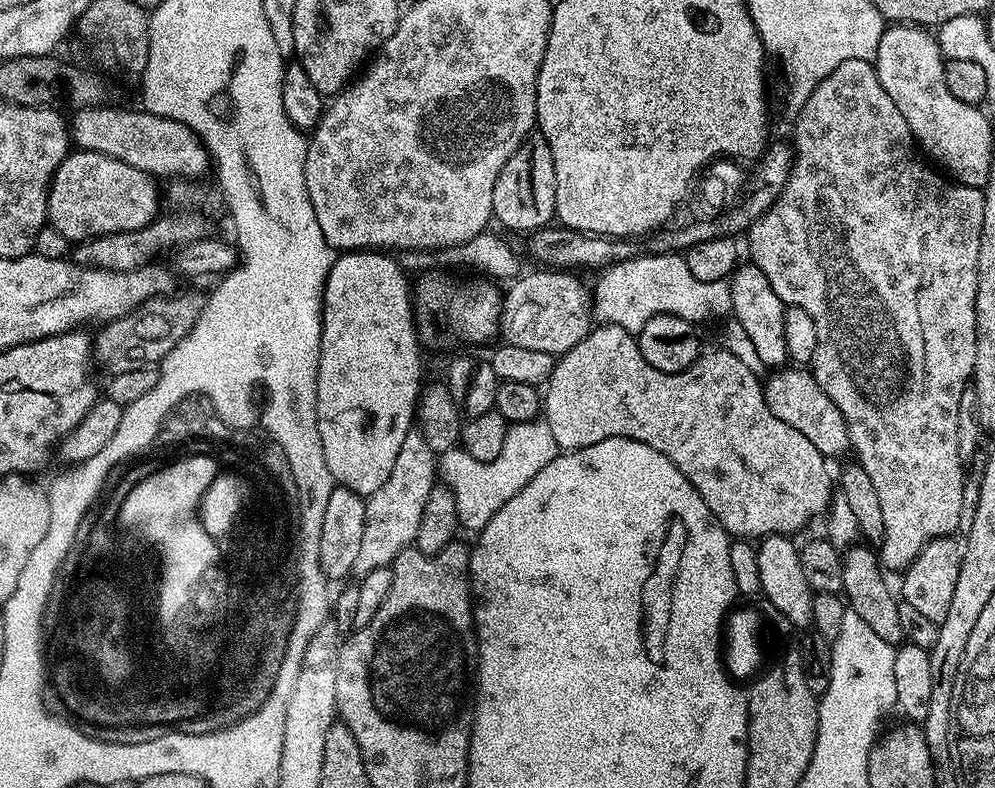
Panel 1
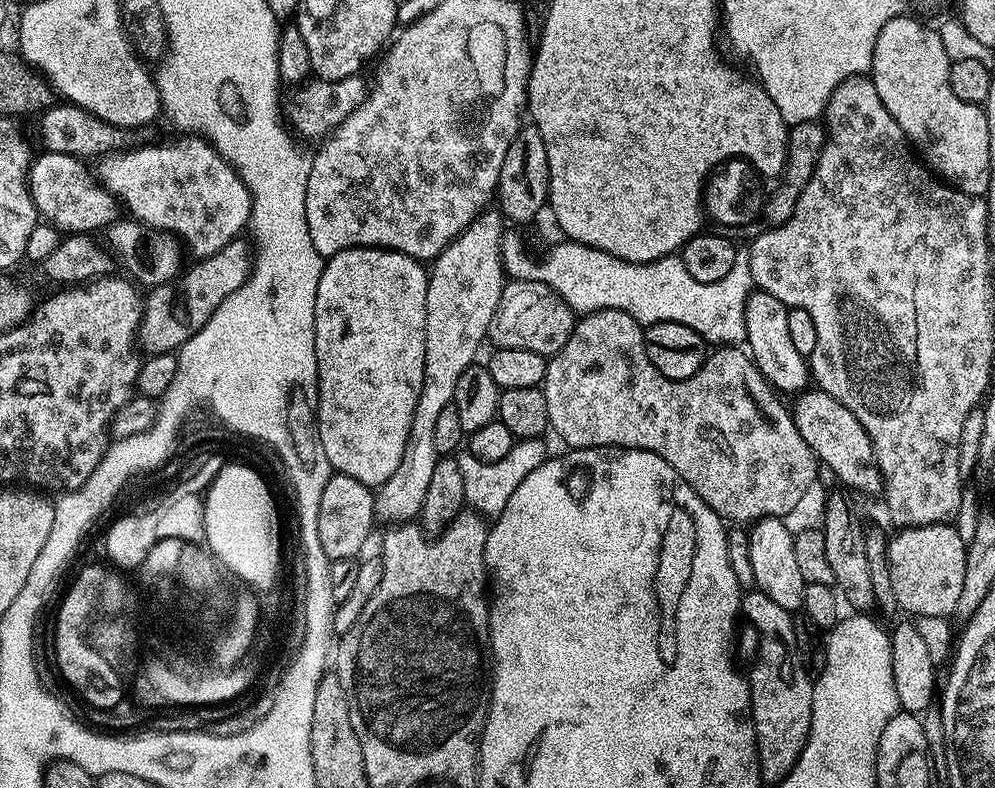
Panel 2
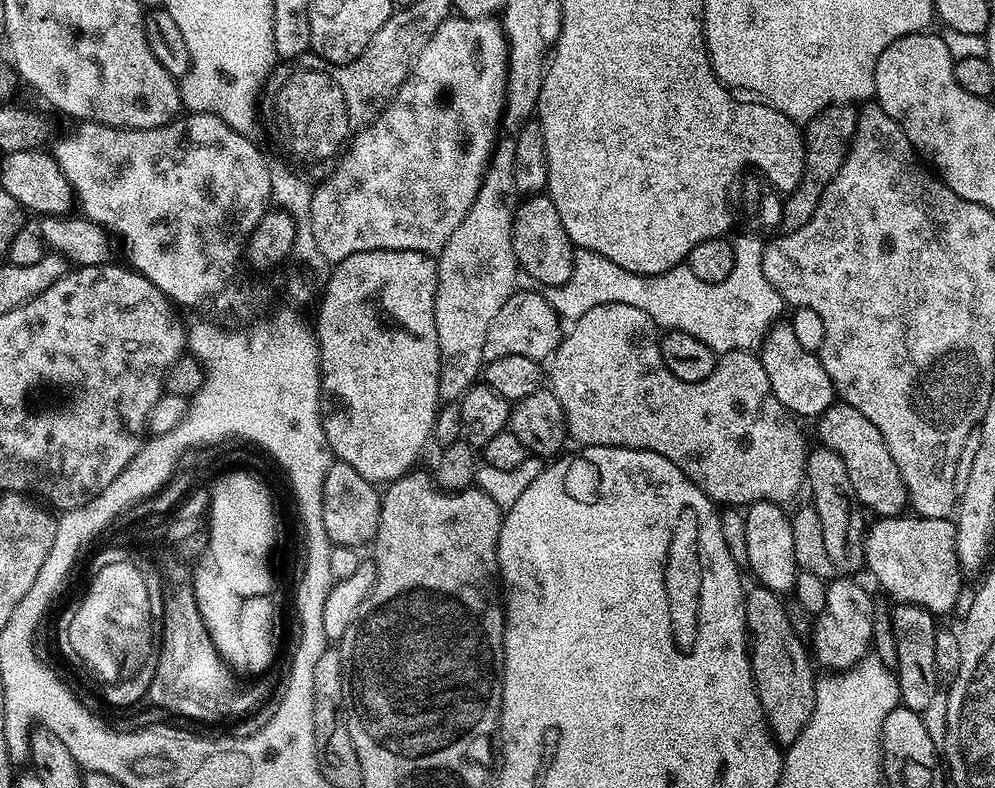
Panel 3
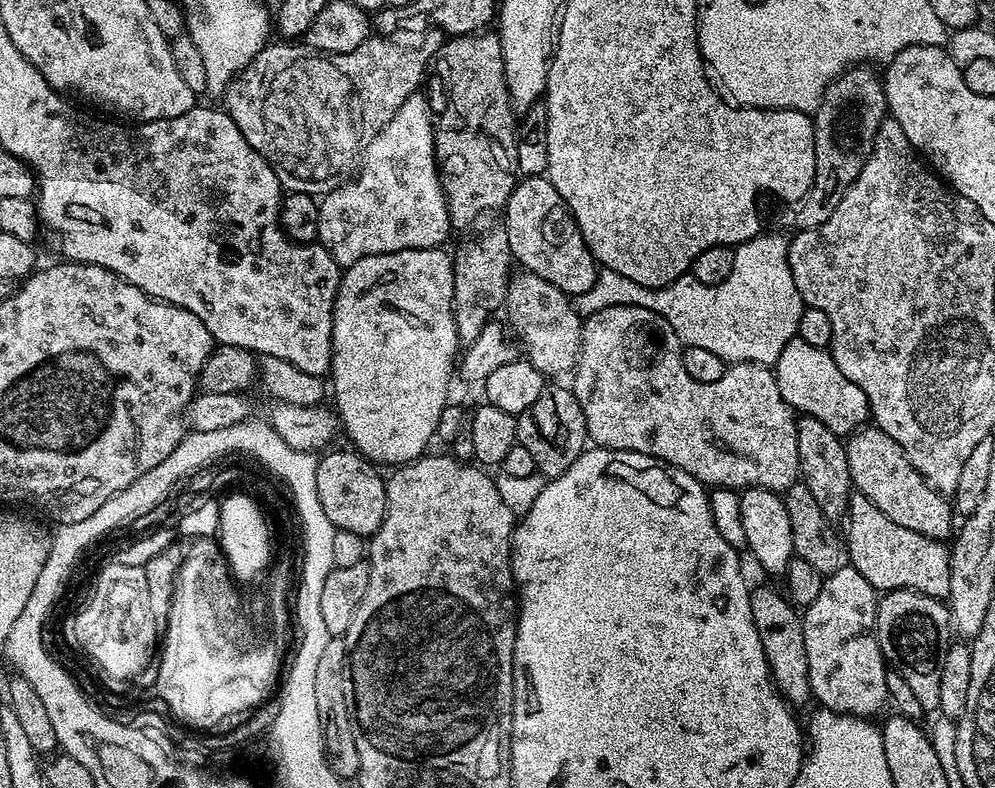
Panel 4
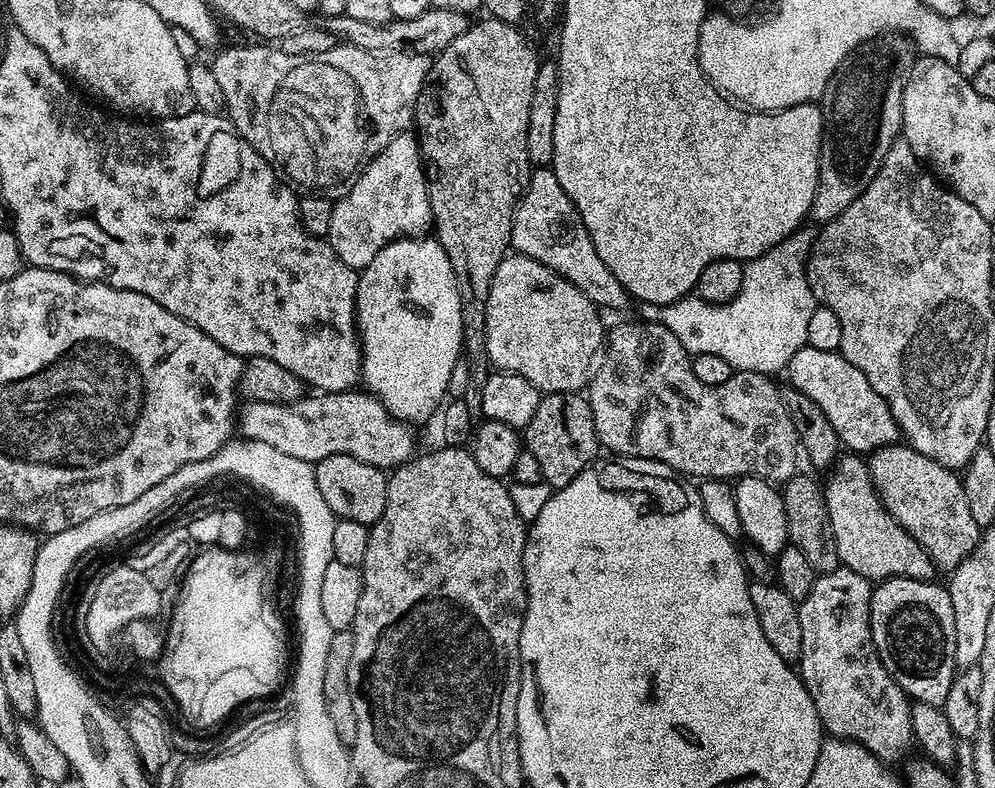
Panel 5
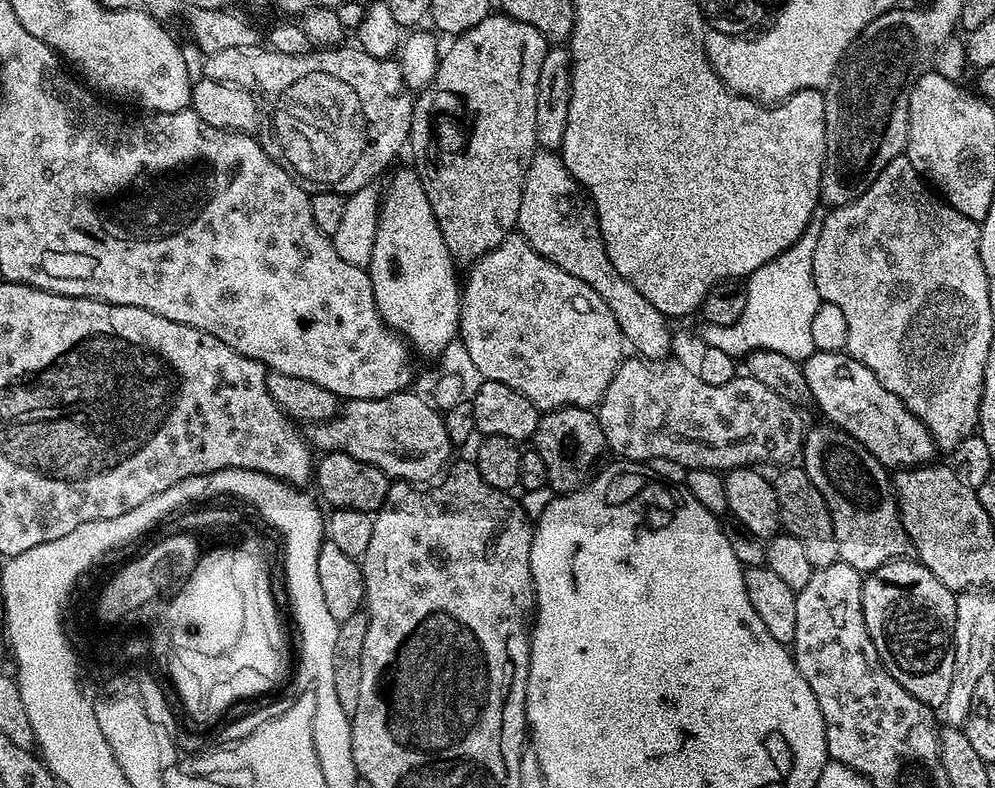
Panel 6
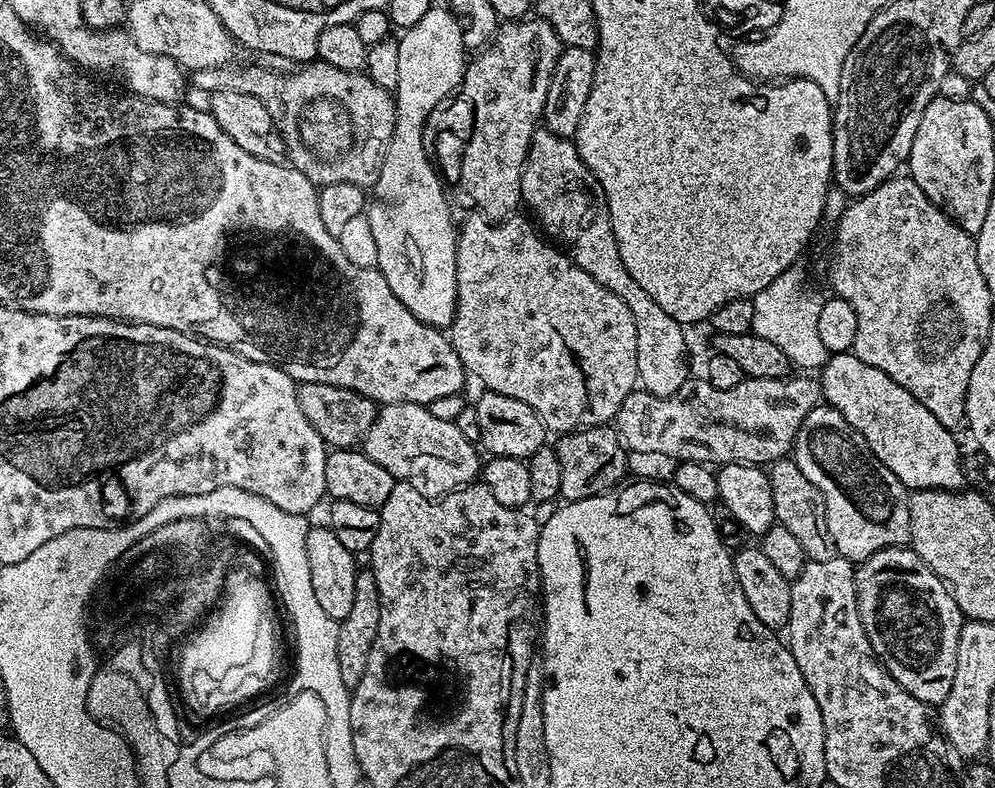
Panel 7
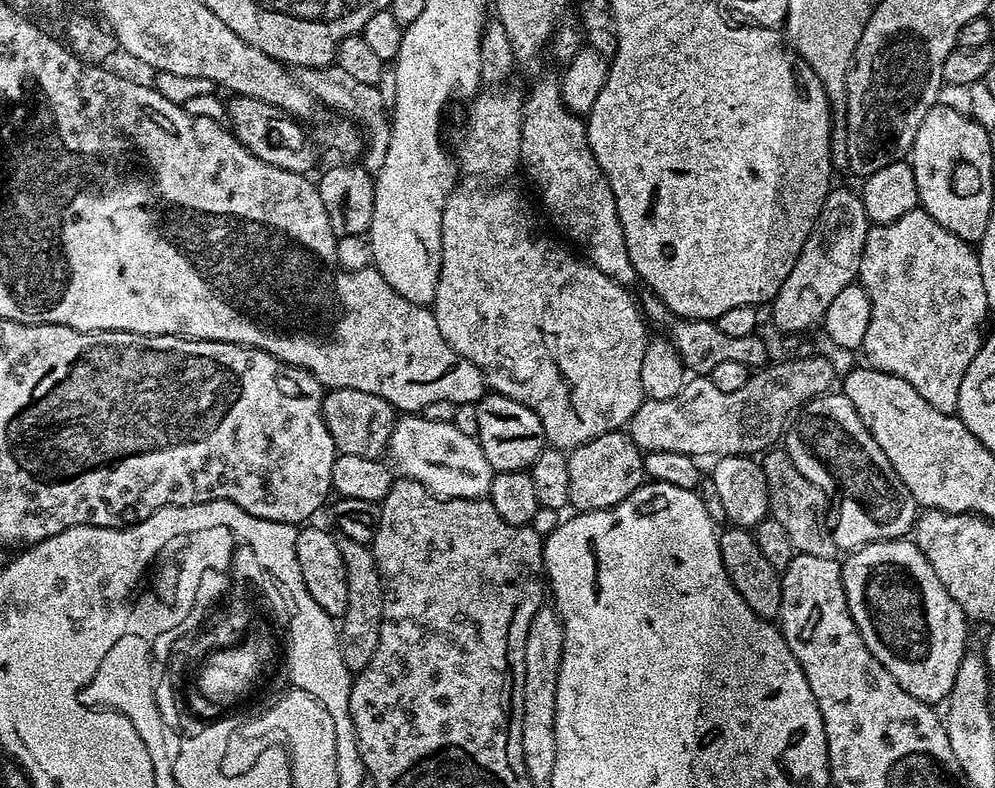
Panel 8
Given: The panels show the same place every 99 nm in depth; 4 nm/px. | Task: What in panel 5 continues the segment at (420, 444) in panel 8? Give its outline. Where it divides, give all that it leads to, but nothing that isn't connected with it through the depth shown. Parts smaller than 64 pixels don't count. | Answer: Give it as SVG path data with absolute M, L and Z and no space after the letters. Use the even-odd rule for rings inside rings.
M364 390L305 394L302 399L289 404L250 400L239 409L238 432L243 439L266 442L266 446L274 446L274 450L290 454L290 458L298 458L313 466L322 458L330 458L330 454L350 454L350 458L358 458L358 462L366 462L375 468L395 470L418 452L416 436L412 433L415 432L413 425L390 415L379 398Z

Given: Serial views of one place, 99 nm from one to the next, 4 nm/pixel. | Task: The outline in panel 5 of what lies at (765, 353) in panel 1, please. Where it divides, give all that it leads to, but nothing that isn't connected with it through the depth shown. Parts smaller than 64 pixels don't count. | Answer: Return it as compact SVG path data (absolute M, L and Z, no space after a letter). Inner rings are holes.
M802 347L798 354L794 354L794 358L790 358L787 376L787 383L791 387L802 390L802 394L811 398L818 410L826 414L830 426L834 426L834 434L838 434L841 445L849 453L871 454L901 439L900 427L894 422L890 406L886 406L882 394L870 386L866 374L862 374L858 366L850 366L850 362L846 362L839 352Z

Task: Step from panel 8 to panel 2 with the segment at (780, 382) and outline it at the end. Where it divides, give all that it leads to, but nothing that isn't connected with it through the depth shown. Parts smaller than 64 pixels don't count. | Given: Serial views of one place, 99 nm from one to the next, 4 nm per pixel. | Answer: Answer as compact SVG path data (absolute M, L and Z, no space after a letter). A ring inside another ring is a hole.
M598 310L581 315L572 327L570 338L562 350L548 360L548 369L544 375L543 390L546 398L546 414L551 431L557 432L568 443L569 449L574 448L637 448L658 454L676 473L695 490L707 504L728 522L755 522L766 516L777 518L787 517L787 512L804 496L804 491L816 480L818 461L815 454L806 446L802 434L798 434L798 426L792 421L789 405L783 404L775 388L758 370L751 355L740 346L720 346L707 357L704 365L693 377L684 381L674 381L664 377L651 364L644 345L645 329L630 314L622 310Z

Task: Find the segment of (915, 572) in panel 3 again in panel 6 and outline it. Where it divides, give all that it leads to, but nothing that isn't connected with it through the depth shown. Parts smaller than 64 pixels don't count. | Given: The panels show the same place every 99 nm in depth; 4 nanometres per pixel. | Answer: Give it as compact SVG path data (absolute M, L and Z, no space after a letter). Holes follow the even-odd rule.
M820 422L817 428L809 427L802 445L802 467L818 486L834 526L838 554L845 564L854 566L862 574L878 570L878 566L891 560L902 560L913 555L912 543L900 521L896 505L896 490L889 469L866 450L850 434Z

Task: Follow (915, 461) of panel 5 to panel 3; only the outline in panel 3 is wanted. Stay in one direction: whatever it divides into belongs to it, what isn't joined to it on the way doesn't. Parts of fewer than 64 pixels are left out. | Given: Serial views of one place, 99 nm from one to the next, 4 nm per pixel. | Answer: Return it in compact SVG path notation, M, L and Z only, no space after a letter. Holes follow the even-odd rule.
M833 402L815 421L816 432L820 435L819 443L825 448L834 450L842 462L846 462L846 474L850 474L850 486L854 486L857 500L869 513L877 517L898 516L909 507L906 482L902 482L902 474L898 474L898 466L894 466L894 458L890 458L890 450L886 450L886 442L866 418L866 414L858 414L854 406L843 402Z

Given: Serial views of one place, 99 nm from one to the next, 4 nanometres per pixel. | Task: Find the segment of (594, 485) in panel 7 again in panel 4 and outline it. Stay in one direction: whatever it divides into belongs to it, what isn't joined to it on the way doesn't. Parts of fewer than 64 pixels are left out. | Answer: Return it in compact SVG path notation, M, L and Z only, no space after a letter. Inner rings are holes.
M560 382L545 386L534 403L526 406L526 410L516 417L516 442L526 446L526 451L534 457L536 471L545 478L560 476L570 470L589 443L586 418L582 414L582 406L578 406L578 398L571 387L564 385L563 388L556 383Z

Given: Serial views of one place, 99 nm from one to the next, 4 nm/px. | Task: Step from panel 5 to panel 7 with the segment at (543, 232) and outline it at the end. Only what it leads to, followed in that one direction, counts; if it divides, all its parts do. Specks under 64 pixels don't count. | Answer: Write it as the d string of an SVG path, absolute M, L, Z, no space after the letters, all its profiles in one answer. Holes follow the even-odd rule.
M543 126L537 127L530 142L528 161L524 164L520 198L526 208L528 204L529 210L527 209L527 211L534 217L535 223L557 245L562 246L563 251L567 252L568 257L578 267L586 270L586 274L590 274L590 278L594 278L594 282L598 282L601 286L606 286L606 290L618 294L618 298L622 298L622 302L626 302L626 306L630 306L630 314L634 314L634 330L638 330L639 387L658 398L666 398L678 390L682 390L682 386L690 379L688 352L683 337L685 325L670 318L670 314L666 314L666 310L662 310L662 306L658 306L658 302L654 302L654 298L650 298L650 294L646 294L646 290L642 290L642 286L638 286L638 282L634 282L634 278L630 278L630 270L626 270L626 266L622 266L622 254L618 254L618 242L614 238L614 226L610 222L606 194L602 190L598 178L594 178L594 174L586 166L586 162L582 162L576 145L571 139L558 136Z

